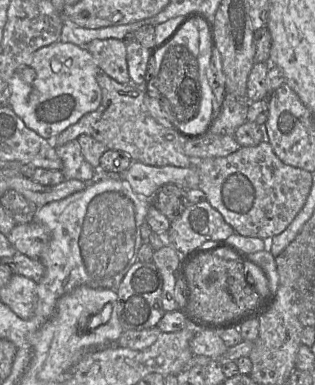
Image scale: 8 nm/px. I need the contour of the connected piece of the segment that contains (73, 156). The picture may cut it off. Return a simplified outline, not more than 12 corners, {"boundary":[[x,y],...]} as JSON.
{"boundary":[[77,140],[55,149],[65,180],[93,182],[97,170],[85,160]]}

